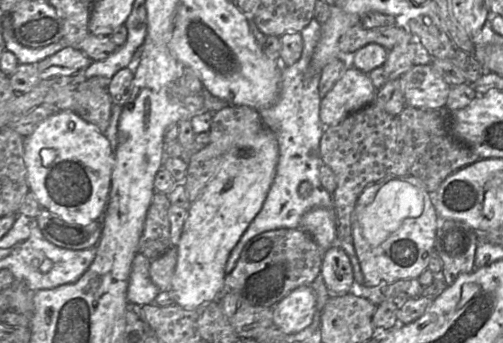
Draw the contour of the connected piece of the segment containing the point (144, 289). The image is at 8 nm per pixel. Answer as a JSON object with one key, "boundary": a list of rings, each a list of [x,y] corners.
{"boundary":[[[140,252],[134,257],[127,288],[127,300],[140,306],[153,304],[160,292],[149,275],[151,260]]]}

